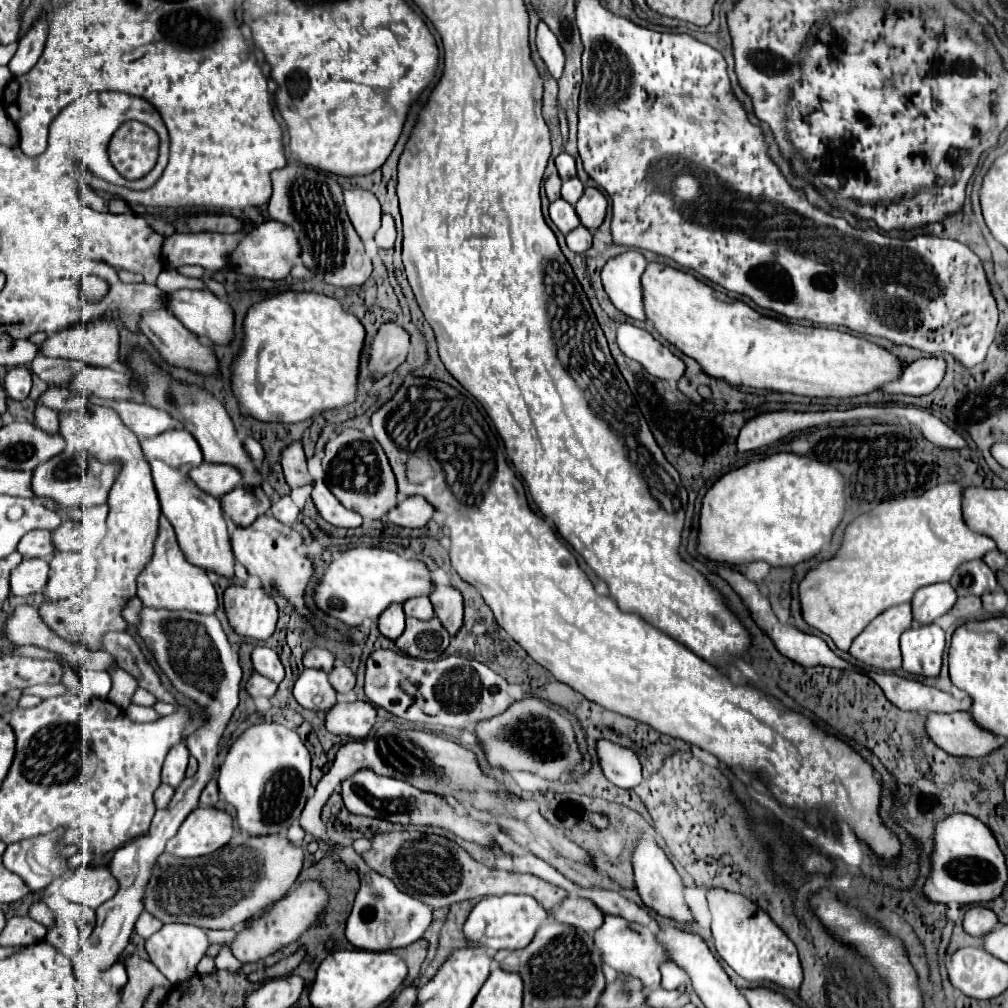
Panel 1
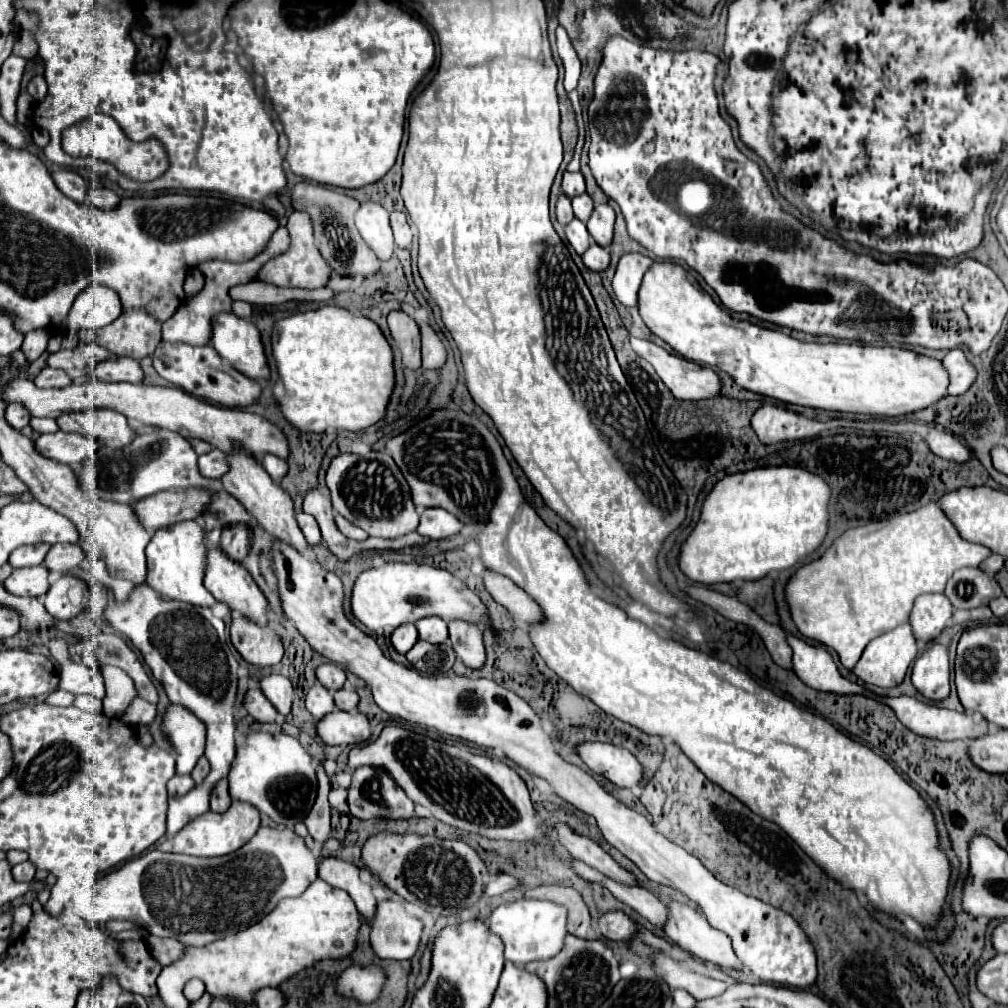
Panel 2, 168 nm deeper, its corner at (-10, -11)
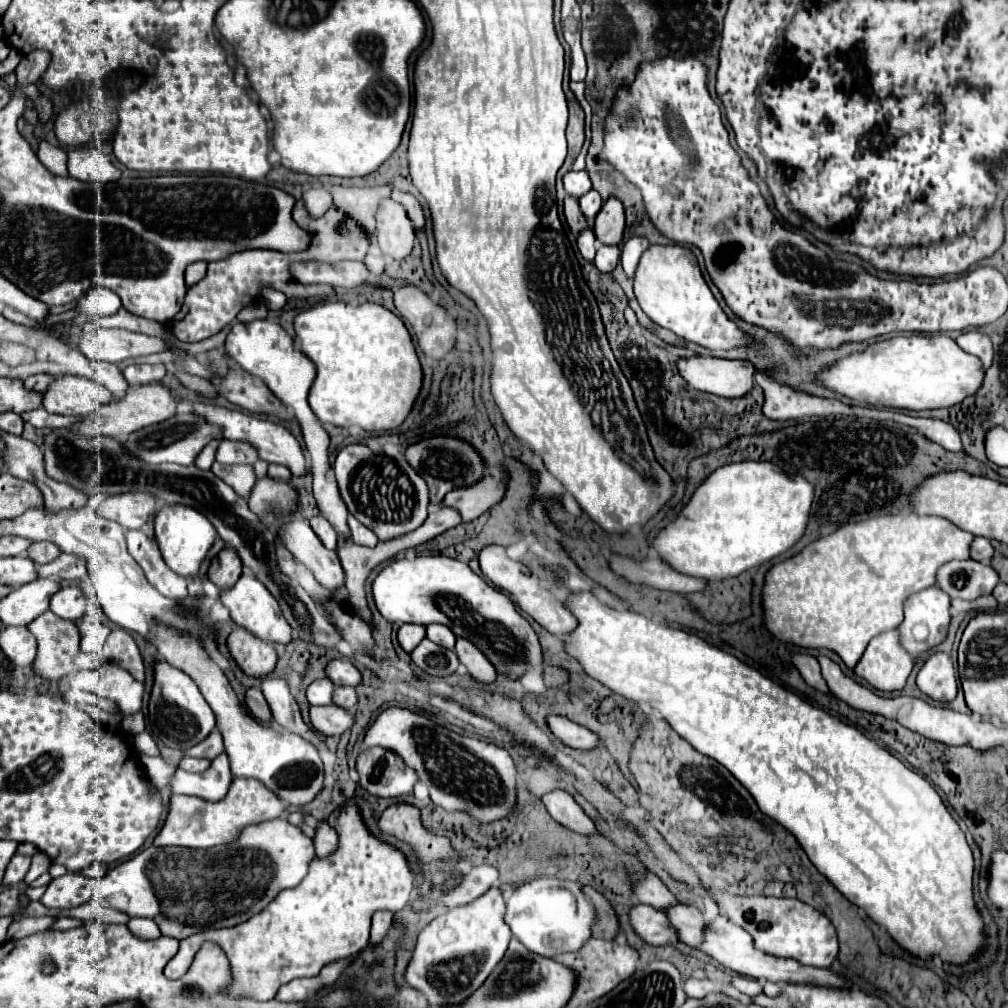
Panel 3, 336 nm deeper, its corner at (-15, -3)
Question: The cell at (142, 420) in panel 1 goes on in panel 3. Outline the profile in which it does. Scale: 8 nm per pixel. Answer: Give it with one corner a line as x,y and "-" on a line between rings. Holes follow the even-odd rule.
211,440
211,444
207,444
207,446
199,452
199,456
197,456
197,460
195,460
195,466
197,466
197,468
203,468
203,470
211,470
211,464
215,462
217,446
219,446
219,440

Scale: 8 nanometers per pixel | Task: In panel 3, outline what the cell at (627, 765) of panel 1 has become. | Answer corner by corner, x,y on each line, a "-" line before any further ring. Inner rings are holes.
547,716
545,718
549,730
553,732
555,738
559,738
565,746
571,746
571,748
579,748
579,750
591,750
595,748
597,744
601,744
599,736
593,734
591,730
587,730
585,726
579,726
575,722
571,722
569,718
563,718
563,716

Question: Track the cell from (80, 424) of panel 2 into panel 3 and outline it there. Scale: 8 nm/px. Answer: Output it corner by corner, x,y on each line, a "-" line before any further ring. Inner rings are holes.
53,376
51,384
43,392
43,408
53,414
89,416
99,406
113,400
111,392
93,380
79,376

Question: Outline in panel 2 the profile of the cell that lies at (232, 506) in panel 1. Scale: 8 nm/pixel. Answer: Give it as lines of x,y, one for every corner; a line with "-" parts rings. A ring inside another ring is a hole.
230,524
228,528
224,528
222,532
222,548
226,548
226,552
230,552
230,556
234,556
234,560
242,560
244,556
248,556
252,546
252,528
248,524

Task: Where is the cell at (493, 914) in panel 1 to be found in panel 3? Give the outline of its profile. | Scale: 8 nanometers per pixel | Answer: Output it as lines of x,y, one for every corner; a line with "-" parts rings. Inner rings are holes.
535,878
517,886
507,900
505,922
509,924
515,938
519,938
531,952
547,958
577,952
589,938
597,912
581,890
571,892
567,886
555,884
551,878

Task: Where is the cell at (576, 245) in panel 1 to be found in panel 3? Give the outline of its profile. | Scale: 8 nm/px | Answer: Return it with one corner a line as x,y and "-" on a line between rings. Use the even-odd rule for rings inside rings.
599,246
595,256
595,266
599,272
613,272
619,262
619,248
617,246

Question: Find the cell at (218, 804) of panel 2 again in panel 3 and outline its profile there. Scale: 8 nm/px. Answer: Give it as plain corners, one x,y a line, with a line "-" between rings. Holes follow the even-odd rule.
223,752
211,762
211,768
207,768
203,774
191,774
181,768
175,768
175,774
171,776
171,792
191,794
215,802
227,794
231,780
233,776
229,770
229,758

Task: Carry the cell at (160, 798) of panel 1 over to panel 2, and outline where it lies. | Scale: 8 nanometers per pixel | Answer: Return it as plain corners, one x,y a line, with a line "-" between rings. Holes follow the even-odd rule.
174,776
168,782
168,796
184,796
186,792
190,792
190,788
194,788
190,776

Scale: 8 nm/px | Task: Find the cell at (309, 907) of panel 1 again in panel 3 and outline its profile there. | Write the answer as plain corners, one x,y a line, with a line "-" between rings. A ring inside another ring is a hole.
349,802
341,808
339,820
337,820
337,834
339,834
339,844
335,852
331,852
327,858
313,858
309,862
309,872
305,880
291,890
279,892
279,896
263,912
255,914
251,920
237,924
233,928
202,930
199,934
183,938
179,942
179,952
165,966
165,976
171,980
181,978
191,966
191,960
199,950
199,944
205,940
213,940
225,950
231,962
232,980
227,986
227,994
234,998
245,996
257,998
257,1000
273,1000
277,990
283,984
295,978
317,976
325,964
339,958
353,956
361,948
365,948
369,942
369,928
371,928
373,914
377,910
387,910
391,914
397,914
399,910
403,910
405,904
409,902
415,876
409,868
405,854
399,848
375,838
367,830
357,804

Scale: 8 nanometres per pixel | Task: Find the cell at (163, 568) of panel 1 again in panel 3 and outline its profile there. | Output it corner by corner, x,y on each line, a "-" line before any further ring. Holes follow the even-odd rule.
165,504
163,508
159,508
155,516
155,534
167,566
187,580
197,576
203,558
207,556
209,548
217,538
217,532
215,528
211,528
211,522
201,512
185,504

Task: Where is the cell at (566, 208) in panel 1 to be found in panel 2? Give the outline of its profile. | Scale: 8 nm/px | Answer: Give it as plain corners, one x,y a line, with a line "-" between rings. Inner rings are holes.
574,218
570,224
564,226
564,230
566,230
566,238
572,244
572,248
578,254
584,254
586,248
588,248
588,244
590,244
590,234
586,230
586,224
580,222
578,218

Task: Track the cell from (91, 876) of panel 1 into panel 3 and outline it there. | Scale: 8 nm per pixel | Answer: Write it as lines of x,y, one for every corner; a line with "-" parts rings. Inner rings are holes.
285,816
267,820
261,824
251,824
239,832
231,844
219,844
215,848
195,850
195,848
169,848
169,856
155,846
149,846
135,854
133,858
111,868
105,878
97,880
93,900
103,902
107,908
129,914
131,918
151,918
157,922
163,936
183,940
205,928
235,926
251,916
259,914
281,890
295,888
307,874
307,864
315,858
315,848
311,838
307,838
297,826
289,824

